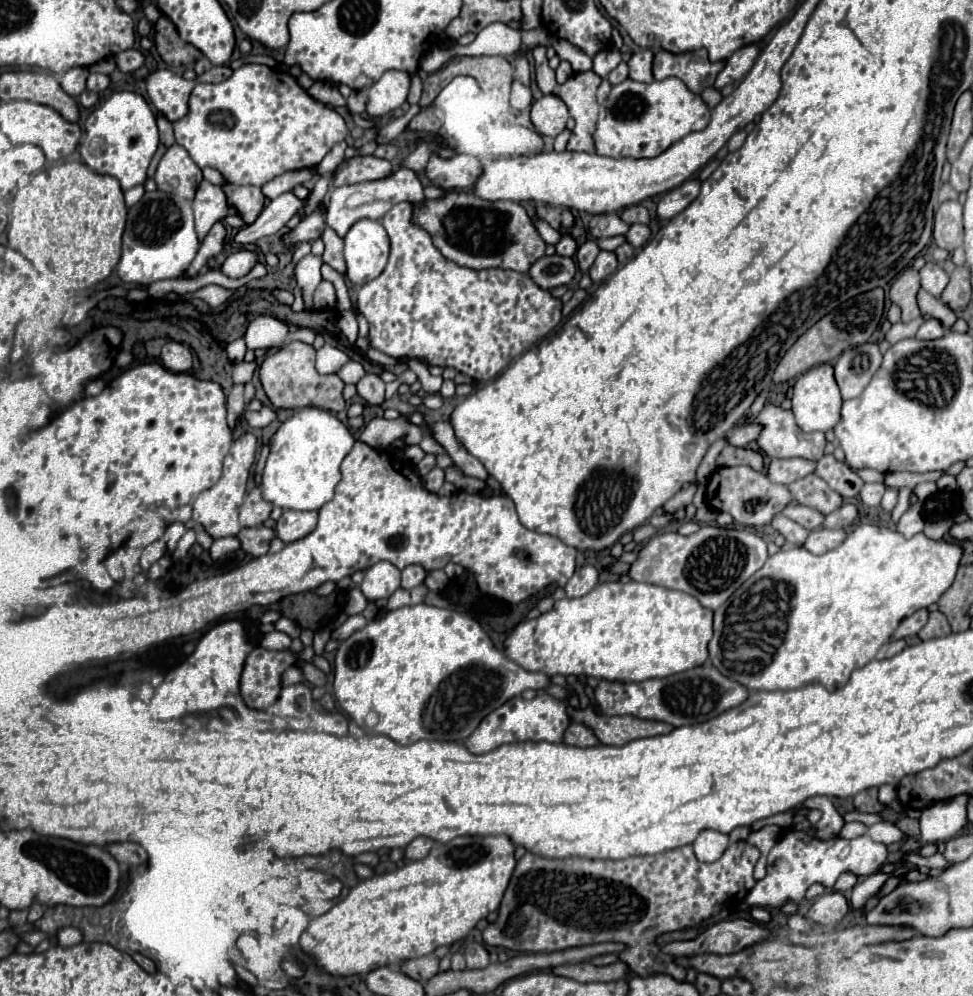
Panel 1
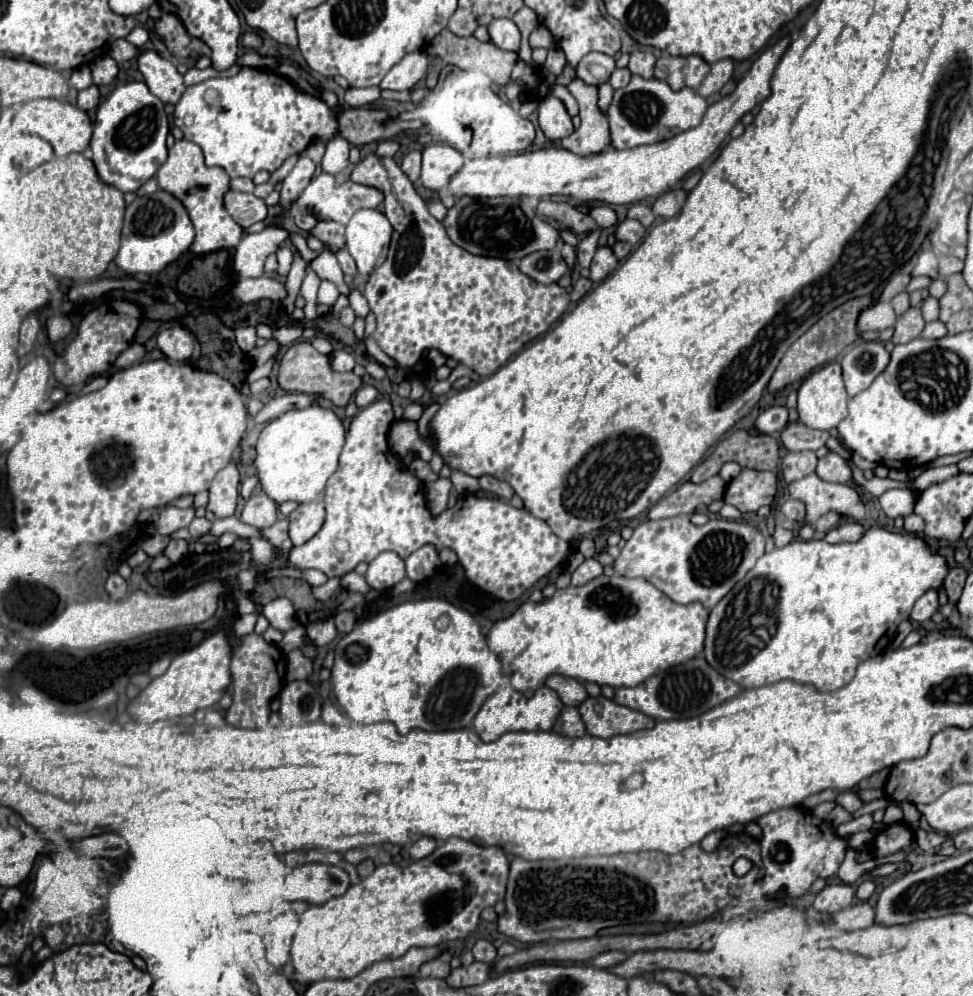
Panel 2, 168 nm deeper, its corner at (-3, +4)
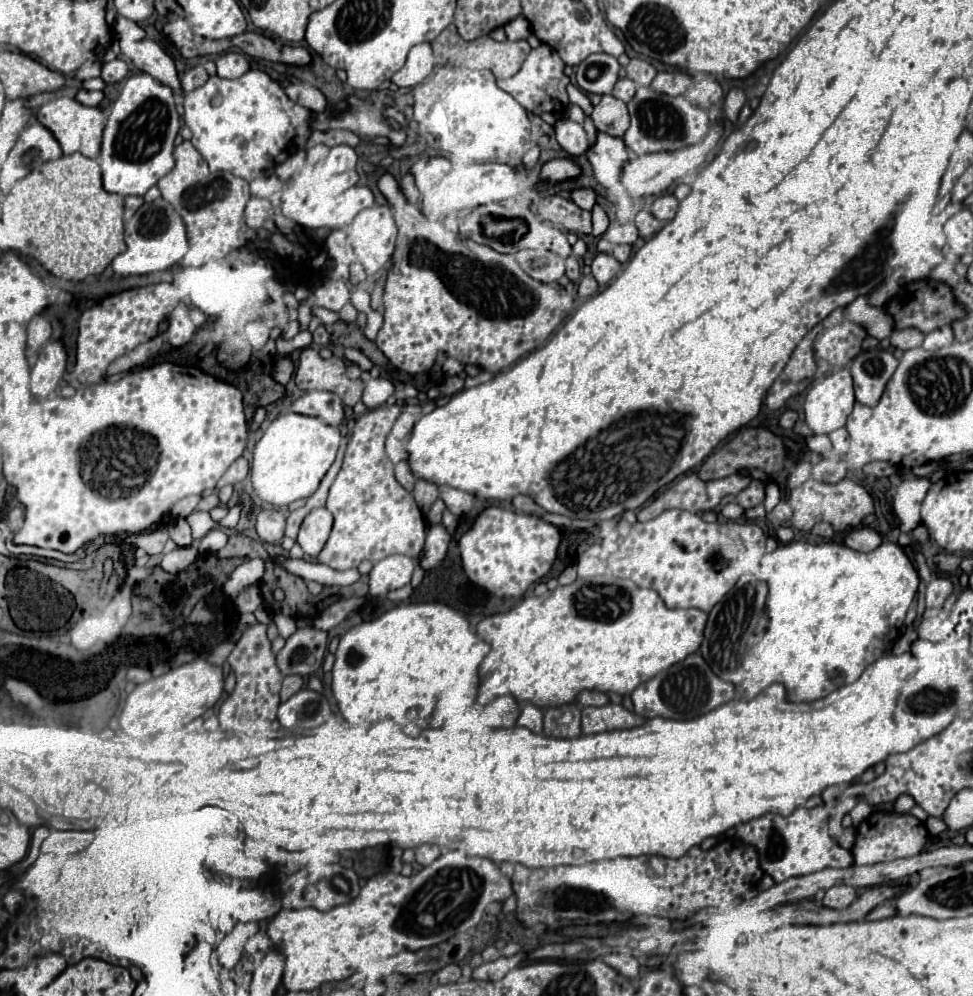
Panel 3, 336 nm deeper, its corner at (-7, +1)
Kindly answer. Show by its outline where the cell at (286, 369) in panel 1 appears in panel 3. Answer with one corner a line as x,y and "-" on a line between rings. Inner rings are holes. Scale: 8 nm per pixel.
306,347
300,353
300,363
296,369
296,385
302,391
312,391
312,389
332,391
340,395
340,399
348,407
354,407
362,399
364,391
362,379
350,381
350,377
346,375
344,359
336,355
330,359
322,359
318,351
312,347

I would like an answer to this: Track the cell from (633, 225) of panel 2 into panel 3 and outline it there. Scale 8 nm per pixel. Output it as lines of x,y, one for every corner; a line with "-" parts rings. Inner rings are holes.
626,223
626,225
610,227
610,229
604,233
604,237
606,237
608,241
612,241
614,245
618,245
618,243
634,245
634,243
638,241
640,233
638,233
638,229
636,229
636,225
634,225
634,223

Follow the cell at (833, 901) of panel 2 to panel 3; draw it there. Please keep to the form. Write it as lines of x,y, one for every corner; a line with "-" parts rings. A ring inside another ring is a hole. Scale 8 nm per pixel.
836,885
836,887
830,887
822,899
824,907
830,907
830,909
846,909
848,905
852,905
856,899
856,889
850,887
850,885

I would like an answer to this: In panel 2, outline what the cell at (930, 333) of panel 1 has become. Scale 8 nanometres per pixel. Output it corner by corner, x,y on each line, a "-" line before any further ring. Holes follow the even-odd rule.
936,320
936,322
930,322
930,324
926,324
926,328
924,328
924,332
922,332
922,338
944,338
948,334
948,330
946,330
946,326
940,322
940,320

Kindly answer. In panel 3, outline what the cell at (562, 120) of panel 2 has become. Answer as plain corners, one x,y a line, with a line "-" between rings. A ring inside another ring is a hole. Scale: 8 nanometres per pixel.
564,115
556,117
554,131
556,131
556,141
560,143
560,147
564,151
568,151
572,157
582,155
588,149
588,137
586,137
582,125
566,119

